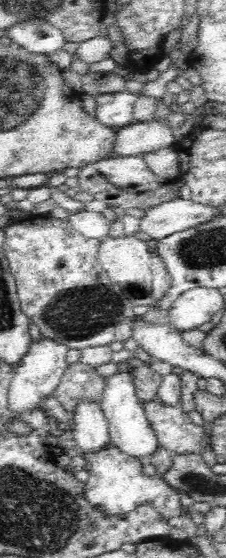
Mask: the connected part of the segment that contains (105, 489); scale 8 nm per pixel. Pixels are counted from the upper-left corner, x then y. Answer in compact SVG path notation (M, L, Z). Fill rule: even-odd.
M115 446L110 451L100 453L98 457L88 455L85 457L85 465L89 478L85 482L85 498L92 509L98 510L104 517L120 517L140 504L150 504L165 520L167 520L168 531L166 537L172 540L189 542L188 539L196 536L198 527L192 522L191 512L183 513L182 504L176 491L164 482L146 476L142 472L142 463L132 457L127 457Z

